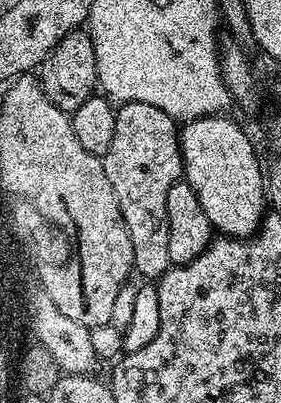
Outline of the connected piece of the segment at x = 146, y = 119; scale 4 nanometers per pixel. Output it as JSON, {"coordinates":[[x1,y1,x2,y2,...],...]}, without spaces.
{"coordinates":[[123,102,115,114,113,142,109,142,109,151,101,157,105,178,109,178,109,186,113,186,129,230,129,242,133,242,133,269,147,282,158,281,172,267,165,198,169,198,169,186,180,183,183,176,179,133,177,122,165,114,165,110,145,102]]}

